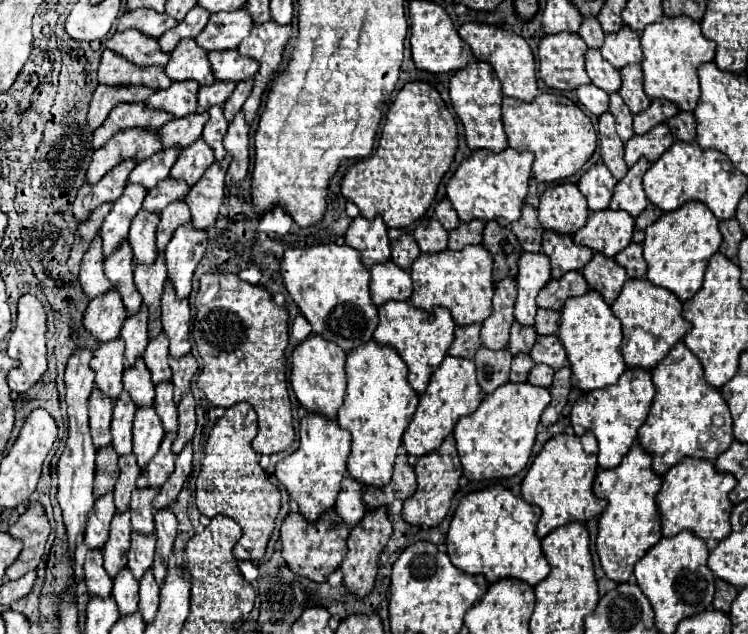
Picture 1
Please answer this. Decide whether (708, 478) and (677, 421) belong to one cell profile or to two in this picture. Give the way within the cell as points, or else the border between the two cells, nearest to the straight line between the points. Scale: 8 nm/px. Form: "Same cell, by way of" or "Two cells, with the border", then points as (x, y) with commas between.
Two cells, with the border (662, 477), (670, 468), (673, 468), (686, 458), (709, 460), (714, 463)

